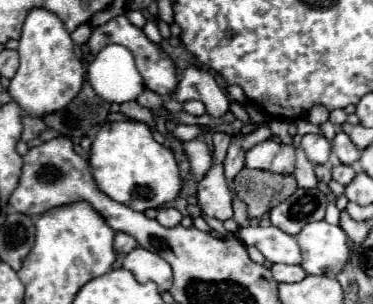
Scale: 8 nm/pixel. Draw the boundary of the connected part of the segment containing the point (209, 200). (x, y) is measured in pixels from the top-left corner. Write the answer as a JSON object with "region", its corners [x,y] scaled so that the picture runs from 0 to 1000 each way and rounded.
{"region":[[[598,434],[571,441],[571,487],[576,487],[571,546],[560,553],[560,566],[534,599],[534,618],[528,618],[528,658],[544,704],[571,711],[592,730],[625,717],[625,671],[619,671],[625,632],[598,572],[598,526],[609,513],[614,467],[619,467],[614,441],[598,441]]]}

